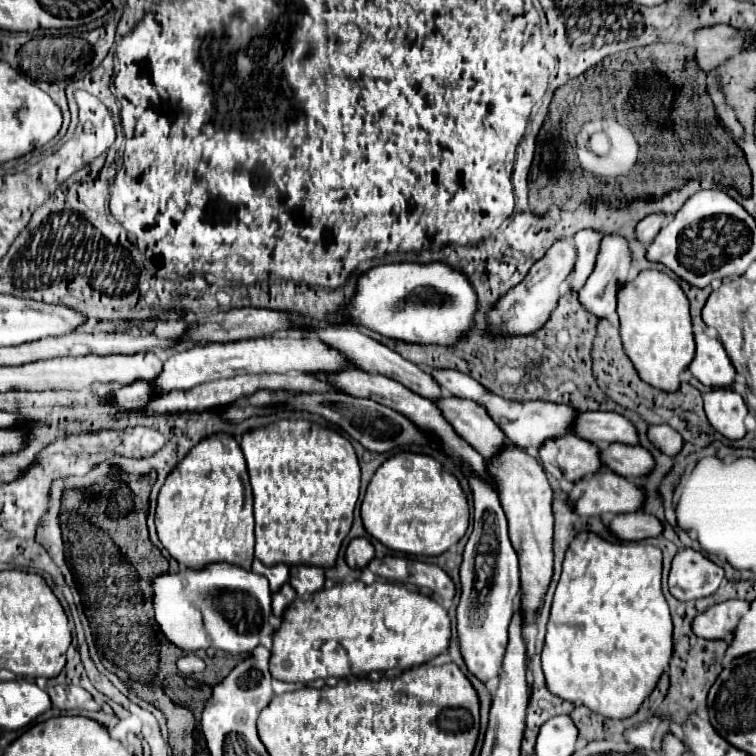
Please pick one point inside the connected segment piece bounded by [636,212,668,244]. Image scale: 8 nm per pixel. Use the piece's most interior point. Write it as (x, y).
(647, 229)

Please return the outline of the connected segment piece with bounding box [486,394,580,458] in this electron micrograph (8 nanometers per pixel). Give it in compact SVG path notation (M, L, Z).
M490 394L486 398L486 410L498 424L502 432L510 438L514 446L518 446L520 451L538 458L538 450L546 440L554 440L566 434L572 434L574 422L578 418L578 410L570 404L556 404L556 402L544 402L544 400L534 400L534 402L504 402L504 398L498 398L496 394Z

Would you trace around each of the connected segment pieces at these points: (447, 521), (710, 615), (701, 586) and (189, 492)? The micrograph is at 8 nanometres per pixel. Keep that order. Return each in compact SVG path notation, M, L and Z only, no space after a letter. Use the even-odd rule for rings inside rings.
M412 452L390 456L372 476L362 502L362 522L368 534L392 550L414 556L446 552L466 534L468 518L468 496L458 478L432 456Z
M726 600L726 602L714 604L692 620L692 632L708 640L726 638L726 634L734 630L734 626L738 624L738 618L746 612L746 608L748 608L748 602L744 600Z
M684 548L672 560L668 586L672 596L682 602L698 600L714 594L722 578L724 578L722 566L718 566L698 550Z
M224 432L200 440L186 458L170 472L158 494L156 528L162 546L180 564L202 568L210 562L230 562L250 570L254 560L254 516L252 516L252 488L248 480L246 460L240 444Z

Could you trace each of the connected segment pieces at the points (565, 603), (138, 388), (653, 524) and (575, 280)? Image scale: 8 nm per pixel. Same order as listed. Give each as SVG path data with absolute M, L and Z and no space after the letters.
M580 532L570 542L570 548L566 550L562 576L560 576L560 582L558 582L558 588L554 594L552 610L550 610L546 644L542 650L542 668L544 668L544 676L546 676L550 690L554 690L554 694L558 694L562 698L568 698L574 704L580 702L594 712L606 714L606 718L626 718L626 716L632 716L644 702L646 694L650 694L654 690L660 674L666 672L670 654L672 654L672 618L670 618L666 598L662 594L662 552L660 552L660 548L648 544L647 548L642 548L635 542L612 544L594 532Z
M132 382L130 386L124 386L114 394L112 404L122 408L134 408L134 406L146 406L150 402L150 394L146 394L146 382Z
M634 512L634 514L622 514L614 516L610 520L610 530L620 540L644 540L652 536L660 536L664 526L662 522L646 512Z
M578 230L574 236L574 244L578 246L578 266L574 266L574 274L572 274L572 290L580 290L590 272L594 270L596 264L596 256L600 250L600 242L604 238L604 232L600 230Z

